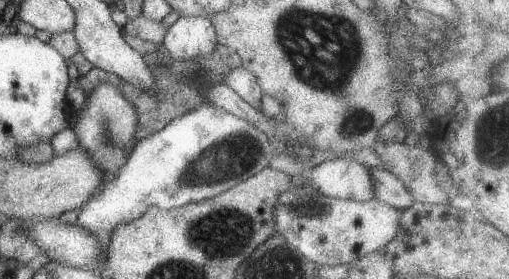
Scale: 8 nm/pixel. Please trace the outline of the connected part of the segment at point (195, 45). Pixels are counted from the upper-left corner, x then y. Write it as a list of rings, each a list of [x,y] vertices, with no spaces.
[[[179,16],[166,29],[161,48],[170,57],[188,60],[211,52],[217,44],[215,36],[214,27],[207,18]]]

